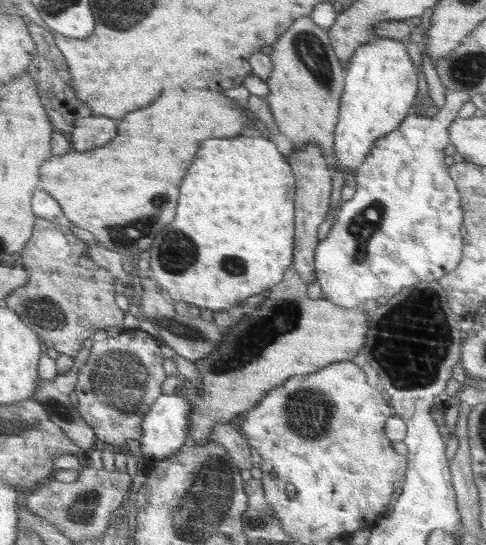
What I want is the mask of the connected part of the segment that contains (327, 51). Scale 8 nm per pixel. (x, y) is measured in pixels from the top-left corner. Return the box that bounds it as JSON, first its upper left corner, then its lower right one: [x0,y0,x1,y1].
[266,16,346,173]

